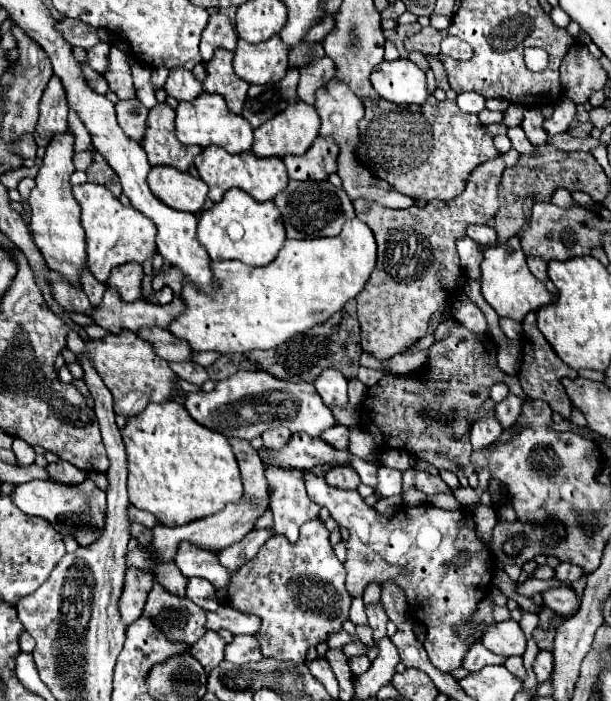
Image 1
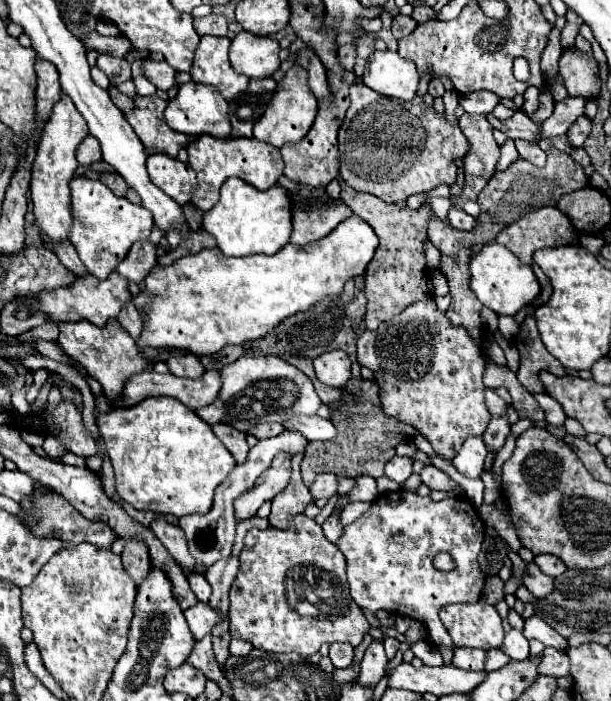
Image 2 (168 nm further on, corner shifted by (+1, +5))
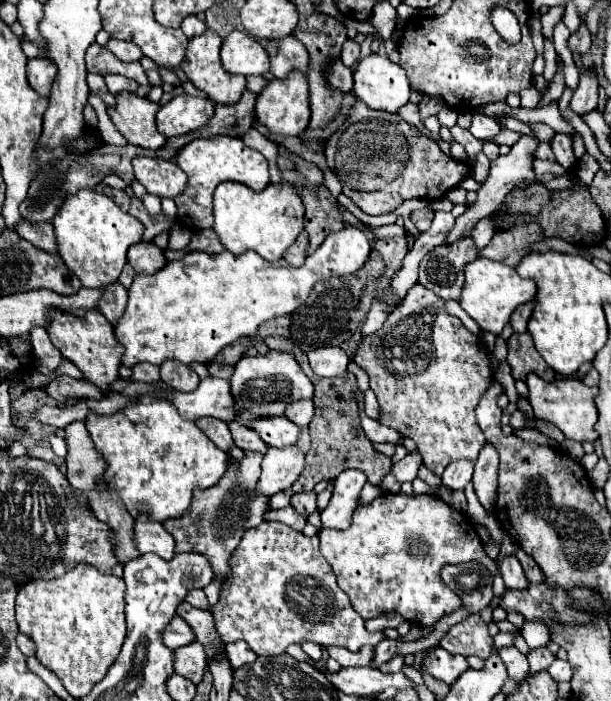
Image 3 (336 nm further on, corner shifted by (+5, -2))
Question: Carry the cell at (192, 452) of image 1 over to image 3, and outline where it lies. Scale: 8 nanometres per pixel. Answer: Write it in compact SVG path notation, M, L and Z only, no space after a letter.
M142 397L136 403L128 405L122 413L114 415L92 415L86 421L88 433L94 441L96 451L106 459L104 481L112 491L116 491L126 505L132 517L148 515L152 521L166 521L174 517L182 517L190 511L194 489L210 489L214 487L224 471L228 469L228 455L220 451L192 421L184 421L176 407L170 401L156 397Z

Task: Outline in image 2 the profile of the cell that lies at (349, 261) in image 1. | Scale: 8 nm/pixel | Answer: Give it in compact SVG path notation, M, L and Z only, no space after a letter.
M350 216L344 220L332 234L306 244L292 246L286 244L280 252L272 256L252 254L252 256L224 256L218 248L200 250L198 254L190 254L178 258L170 266L154 266L146 276L146 292L134 296L136 308L142 312L144 330L138 338L138 346L150 348L178 348L188 350L196 356L216 354L228 344L242 344L248 340L256 340L266 336L272 328L276 328L284 318L304 312L316 302L322 302L326 296L336 296L342 292L348 278L364 274L368 262L372 260L378 246L378 236L374 230L358 216Z

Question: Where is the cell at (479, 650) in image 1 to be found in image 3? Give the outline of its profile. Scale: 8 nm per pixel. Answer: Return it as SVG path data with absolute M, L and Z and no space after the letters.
M434 647L428 651L428 659L424 663L424 671L434 675L436 679L452 685L464 671L468 671L470 665L466 657L452 655L442 647Z

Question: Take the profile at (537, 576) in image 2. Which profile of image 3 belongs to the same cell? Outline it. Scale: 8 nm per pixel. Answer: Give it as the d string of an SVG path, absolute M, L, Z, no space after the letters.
M504 557L500 561L500 571L502 571L504 583L506 583L508 589L524 591L530 585L530 581L526 579L524 569L522 569L522 565L520 565L520 561L516 557Z

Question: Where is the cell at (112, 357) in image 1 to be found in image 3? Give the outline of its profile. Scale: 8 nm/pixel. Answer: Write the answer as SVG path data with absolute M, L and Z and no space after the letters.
M52 311L50 317L52 323L48 327L48 333L54 347L58 347L64 359L72 361L84 373L86 381L94 383L100 391L108 391L108 387L120 377L118 369L120 359L124 355L124 347L114 335L114 327L106 321L106 317L100 311L92 311L86 317L72 317L64 311Z

